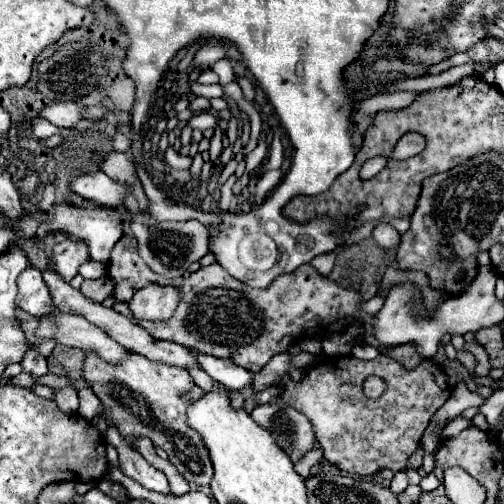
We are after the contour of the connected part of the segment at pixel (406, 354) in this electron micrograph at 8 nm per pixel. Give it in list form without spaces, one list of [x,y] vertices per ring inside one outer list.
[[[404,344],[404,346],[396,346],[396,348],[384,348],[384,354],[402,362],[406,368],[414,368],[422,360],[422,356],[416,352],[416,348],[412,344]]]

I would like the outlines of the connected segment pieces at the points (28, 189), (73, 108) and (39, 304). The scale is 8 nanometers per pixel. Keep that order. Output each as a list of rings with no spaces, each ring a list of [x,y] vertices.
[[[30,172],[30,174],[26,174],[22,180],[20,180],[20,192],[22,194],[34,194],[34,190],[36,190],[36,186],[38,186],[40,182],[38,182],[38,176],[36,176],[36,172]]]
[[[50,102],[40,110],[38,118],[44,118],[58,128],[70,128],[72,124],[82,120],[82,112],[84,112],[84,106],[76,102]]]
[[[30,266],[20,274],[16,304],[32,316],[46,316],[48,308],[52,308],[52,312],[56,310],[52,304],[52,296],[48,292],[48,286],[46,286],[38,268]]]

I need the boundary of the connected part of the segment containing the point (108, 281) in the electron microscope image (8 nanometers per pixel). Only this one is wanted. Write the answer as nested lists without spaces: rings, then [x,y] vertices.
[[[102,276],[98,280],[86,280],[86,282],[82,282],[80,290],[86,298],[92,298],[94,302],[102,302],[104,298],[112,296],[114,280],[110,276]]]

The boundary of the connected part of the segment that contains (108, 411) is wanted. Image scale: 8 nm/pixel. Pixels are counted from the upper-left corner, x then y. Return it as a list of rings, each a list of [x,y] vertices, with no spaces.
[[[128,350],[128,356],[120,364],[110,364],[94,352],[86,352],[82,378],[102,402],[106,422],[116,426],[130,444],[140,436],[148,436],[154,446],[160,446],[168,454],[168,460],[188,482],[210,484],[214,470],[208,450],[202,438],[186,424],[186,408],[190,402],[182,398],[182,392],[190,390],[194,382],[184,368],[156,364],[132,350]]]

